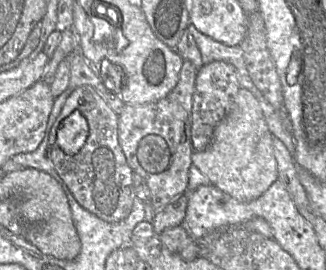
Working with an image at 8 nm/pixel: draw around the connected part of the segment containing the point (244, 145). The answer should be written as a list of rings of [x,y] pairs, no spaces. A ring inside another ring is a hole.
[[[240,87],[228,113],[215,126],[210,145],[203,151],[194,151],[191,161],[212,185],[240,202],[255,200],[277,180],[270,133],[261,108],[249,90]]]

